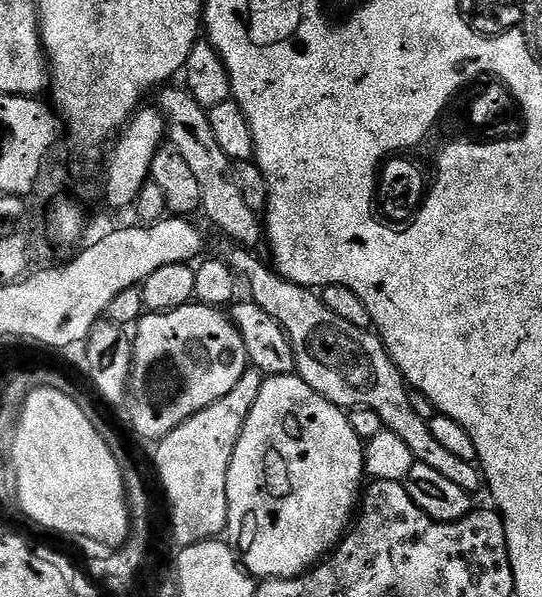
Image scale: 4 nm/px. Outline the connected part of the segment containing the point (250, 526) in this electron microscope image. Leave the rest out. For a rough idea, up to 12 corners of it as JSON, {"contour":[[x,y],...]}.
{"contour":[[267,377],[226,485],[246,573],[297,578],[347,533],[364,442]]}

